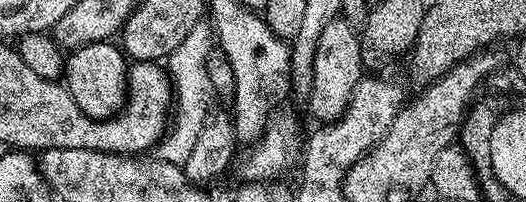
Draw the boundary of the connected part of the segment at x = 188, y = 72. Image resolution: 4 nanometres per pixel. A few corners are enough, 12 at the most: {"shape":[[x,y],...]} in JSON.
{"shape":[[203,18],[166,58],[172,125],[156,147],[184,166],[216,95],[207,60],[215,32]]}

